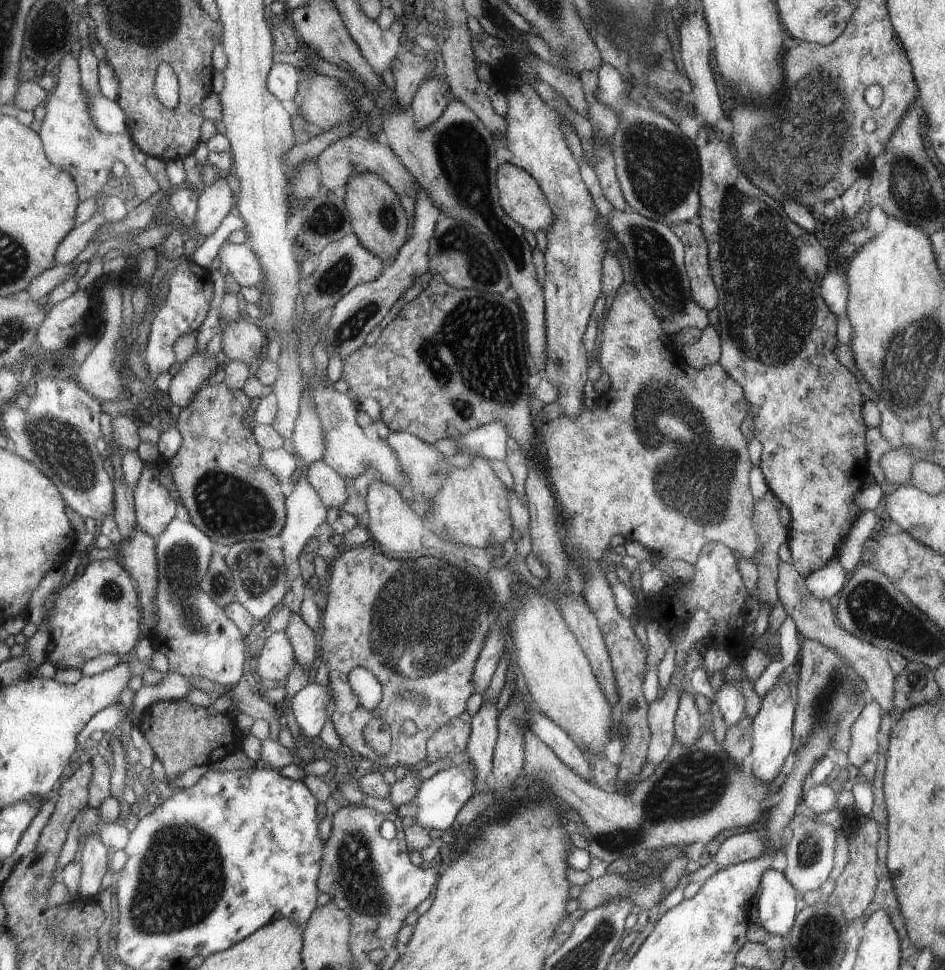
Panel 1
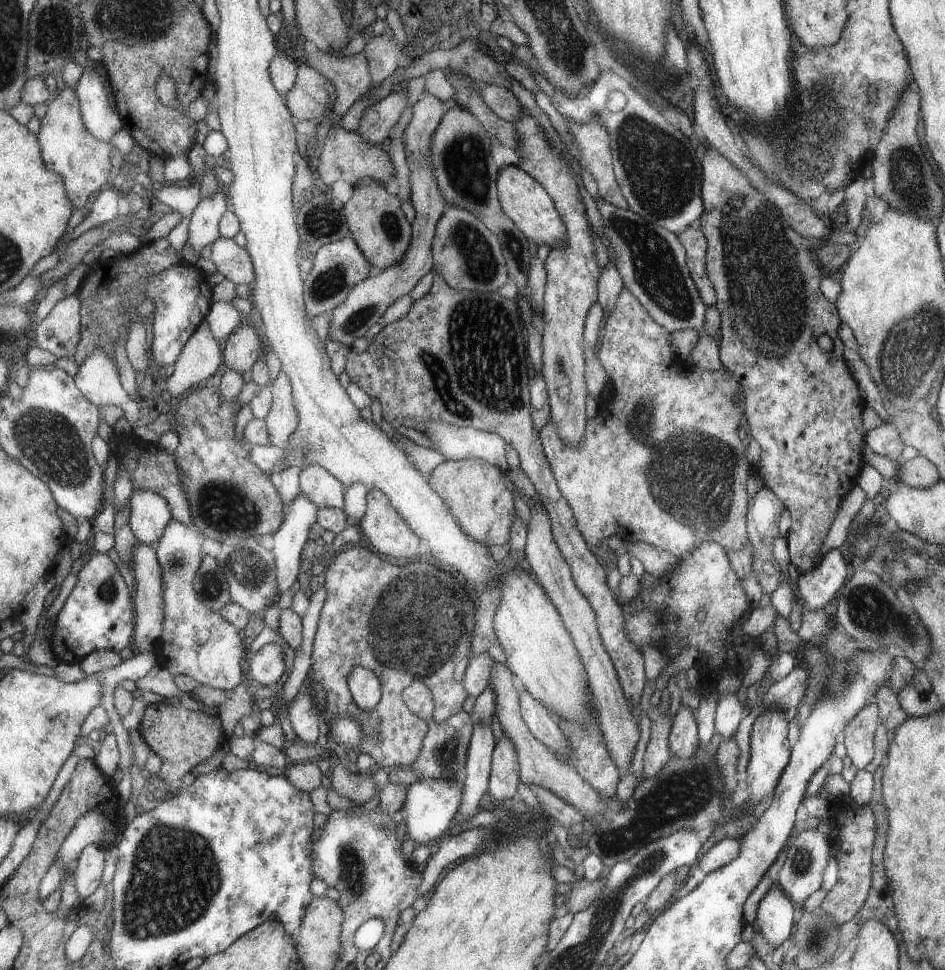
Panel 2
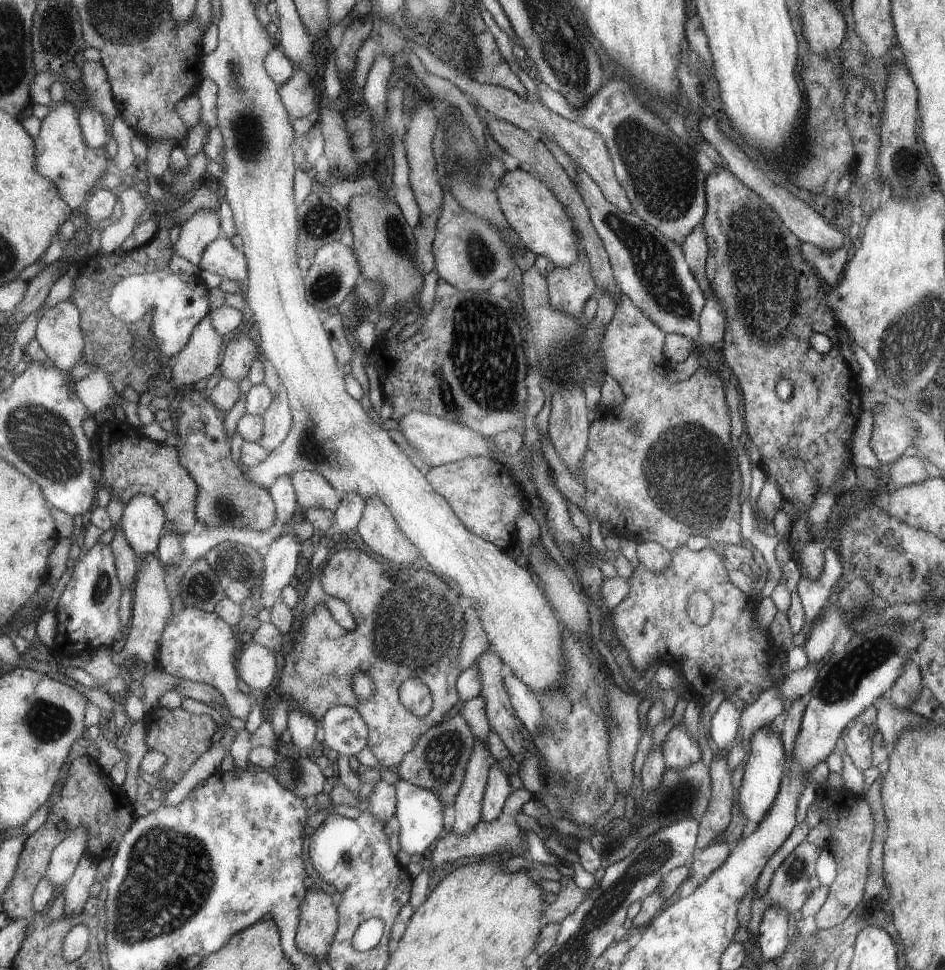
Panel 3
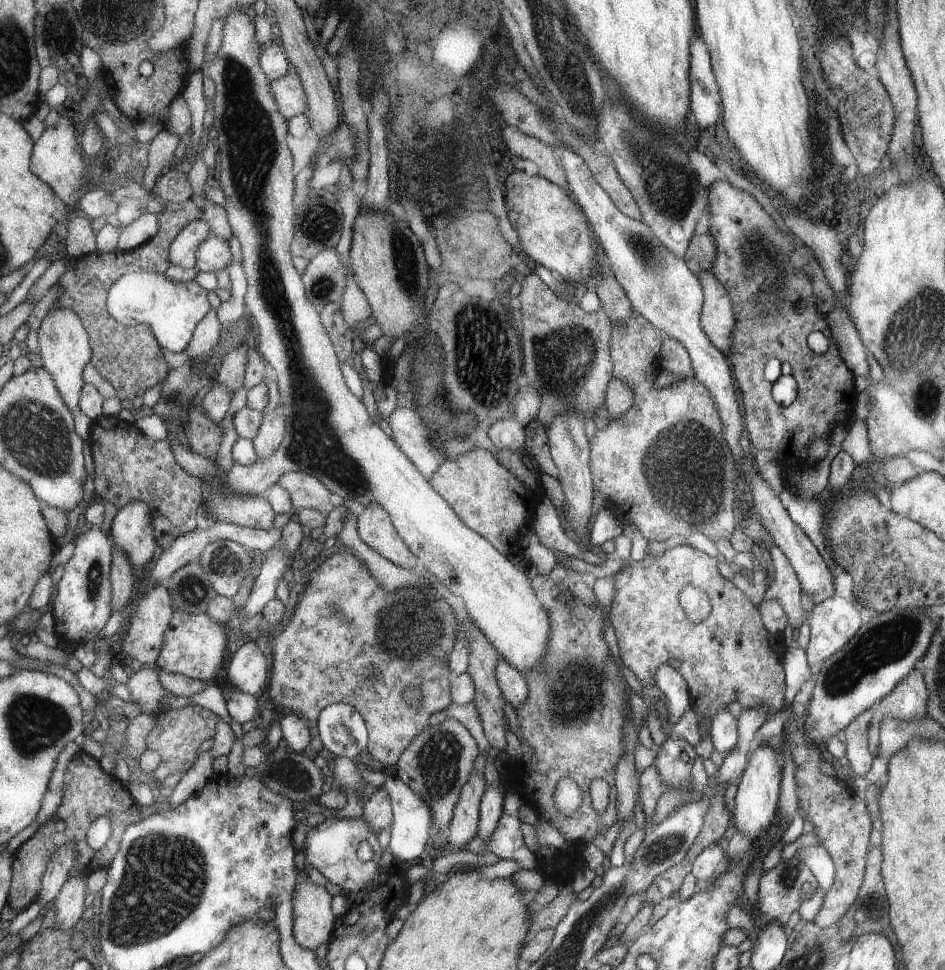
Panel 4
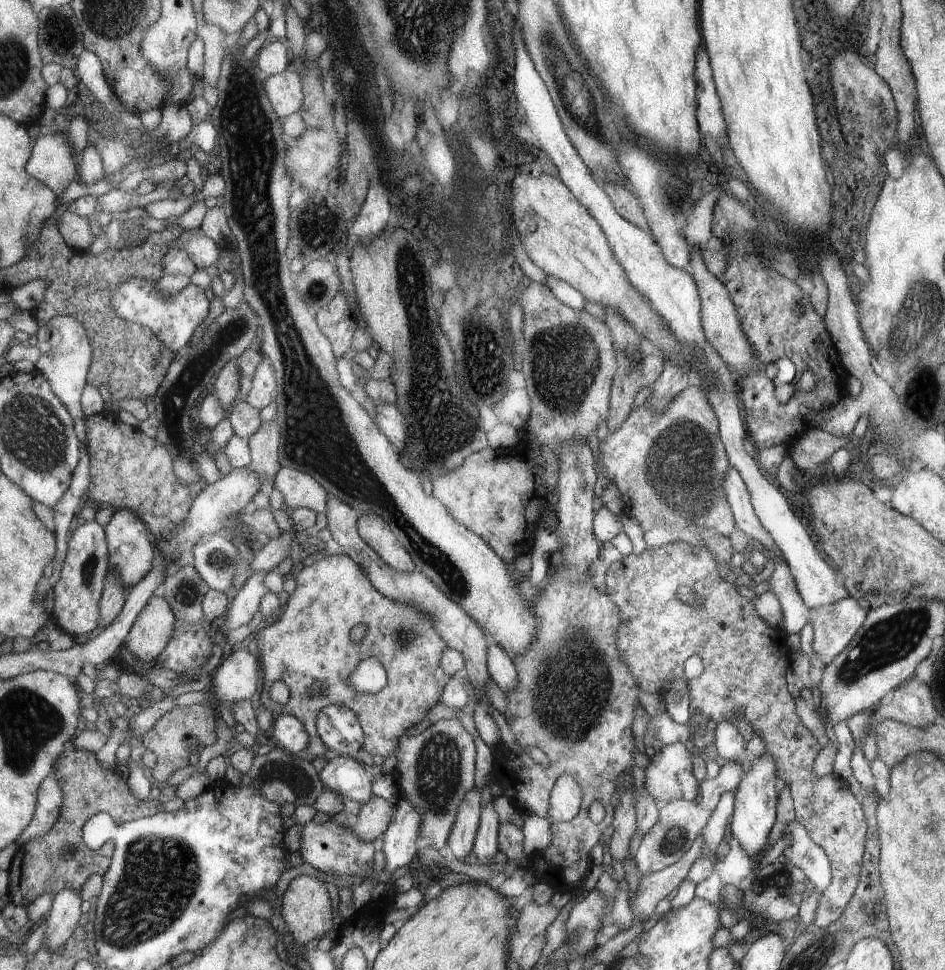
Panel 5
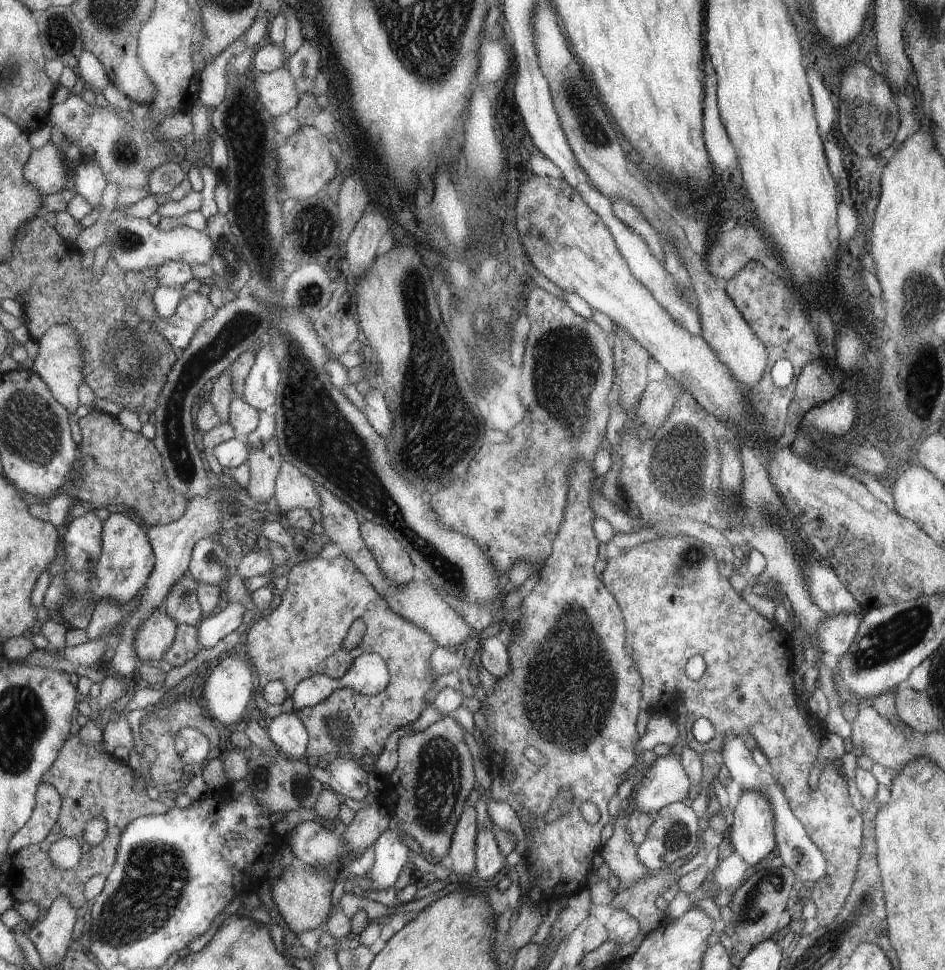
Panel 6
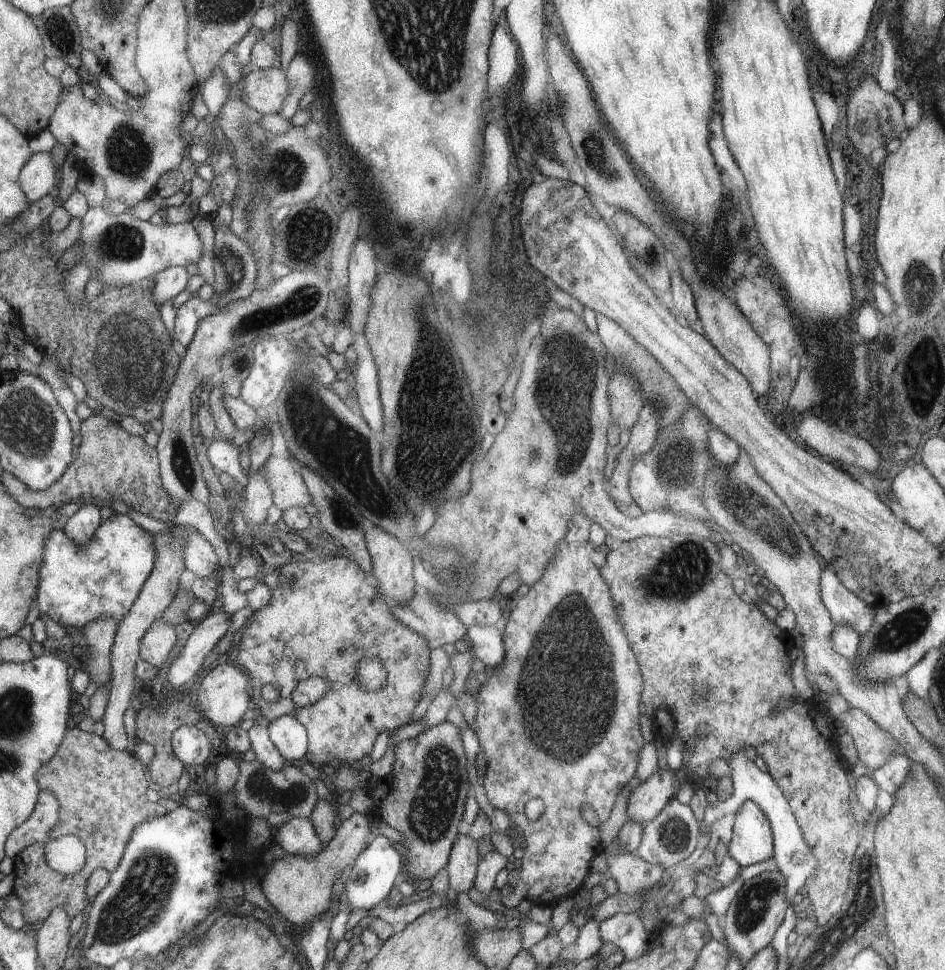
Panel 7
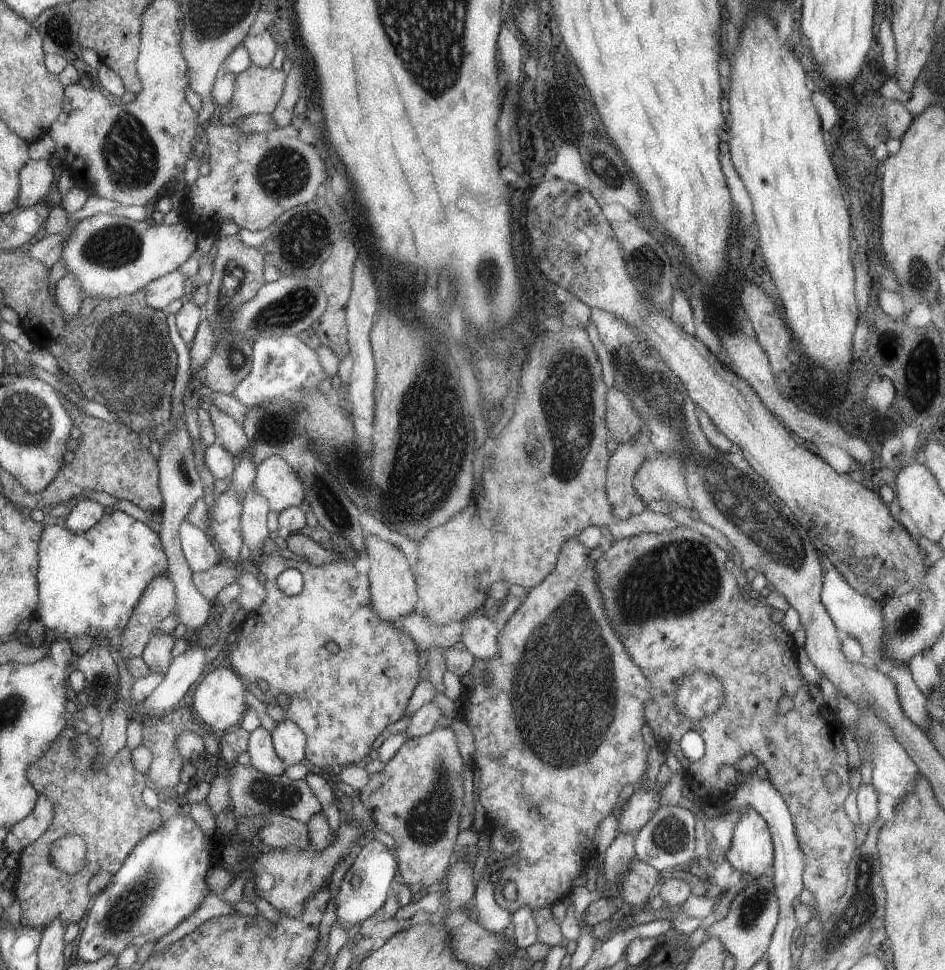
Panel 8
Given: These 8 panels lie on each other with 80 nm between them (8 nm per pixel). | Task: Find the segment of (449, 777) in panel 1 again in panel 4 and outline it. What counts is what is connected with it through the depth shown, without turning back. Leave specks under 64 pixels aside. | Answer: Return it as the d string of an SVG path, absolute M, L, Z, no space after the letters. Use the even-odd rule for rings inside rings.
M387 775L385 782L380 787L388 792L392 807L393 825L390 830L388 847L391 850L393 862L399 859L404 860L408 865L411 859L417 858L425 850L425 847L429 847L433 835L432 810L419 795L413 793L397 776Z

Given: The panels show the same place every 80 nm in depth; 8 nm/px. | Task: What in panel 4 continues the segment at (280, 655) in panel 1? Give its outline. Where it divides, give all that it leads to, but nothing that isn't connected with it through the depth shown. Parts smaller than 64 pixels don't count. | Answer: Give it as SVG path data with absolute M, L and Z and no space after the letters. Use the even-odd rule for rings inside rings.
M249 642L233 654L225 668L225 680L231 688L253 695L253 692L258 692L263 686L263 682L267 680L267 670L271 668L271 658L267 658L259 650L259 646Z

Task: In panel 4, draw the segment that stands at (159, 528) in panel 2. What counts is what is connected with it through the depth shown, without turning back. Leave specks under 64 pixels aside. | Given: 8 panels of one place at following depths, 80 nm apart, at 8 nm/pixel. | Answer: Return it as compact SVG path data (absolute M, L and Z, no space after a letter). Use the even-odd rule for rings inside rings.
M133 501L120 509L109 534L115 545L127 553L134 568L147 571L160 552L154 514L148 502Z

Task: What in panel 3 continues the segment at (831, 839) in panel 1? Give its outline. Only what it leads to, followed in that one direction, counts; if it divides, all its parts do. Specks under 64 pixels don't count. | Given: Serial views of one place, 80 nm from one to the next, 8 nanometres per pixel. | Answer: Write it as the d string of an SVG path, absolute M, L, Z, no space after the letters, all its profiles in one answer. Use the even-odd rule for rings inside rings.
M806 840L795 846L773 871L767 892L762 897L765 904L783 907L789 913L801 908L820 885L814 873L817 848Z

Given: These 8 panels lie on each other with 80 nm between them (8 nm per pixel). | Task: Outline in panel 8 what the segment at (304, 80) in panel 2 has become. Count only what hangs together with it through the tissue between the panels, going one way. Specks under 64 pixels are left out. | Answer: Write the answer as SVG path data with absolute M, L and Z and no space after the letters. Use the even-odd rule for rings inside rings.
M250 66L244 71L238 71L234 95L232 96L231 109L222 118L225 125L233 125L240 117L246 117L253 113L271 114L280 102L283 90L283 71L273 69L271 66Z

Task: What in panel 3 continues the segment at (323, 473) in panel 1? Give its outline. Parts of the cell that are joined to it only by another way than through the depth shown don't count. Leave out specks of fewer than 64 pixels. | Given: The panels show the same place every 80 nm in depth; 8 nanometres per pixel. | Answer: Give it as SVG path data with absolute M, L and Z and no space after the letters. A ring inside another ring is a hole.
M302 470L290 473L290 481L295 491L296 502L301 508L309 507L334 511L340 500L331 483L317 471Z

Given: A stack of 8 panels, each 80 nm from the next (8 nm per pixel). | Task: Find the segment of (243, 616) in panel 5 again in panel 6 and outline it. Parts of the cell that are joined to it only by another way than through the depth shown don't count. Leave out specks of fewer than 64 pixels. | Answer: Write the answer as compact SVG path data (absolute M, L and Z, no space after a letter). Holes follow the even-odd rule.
M229 603L218 614L206 617L198 627L198 637L202 648L208 649L219 644L222 638L243 624L243 616L247 612L245 603Z

